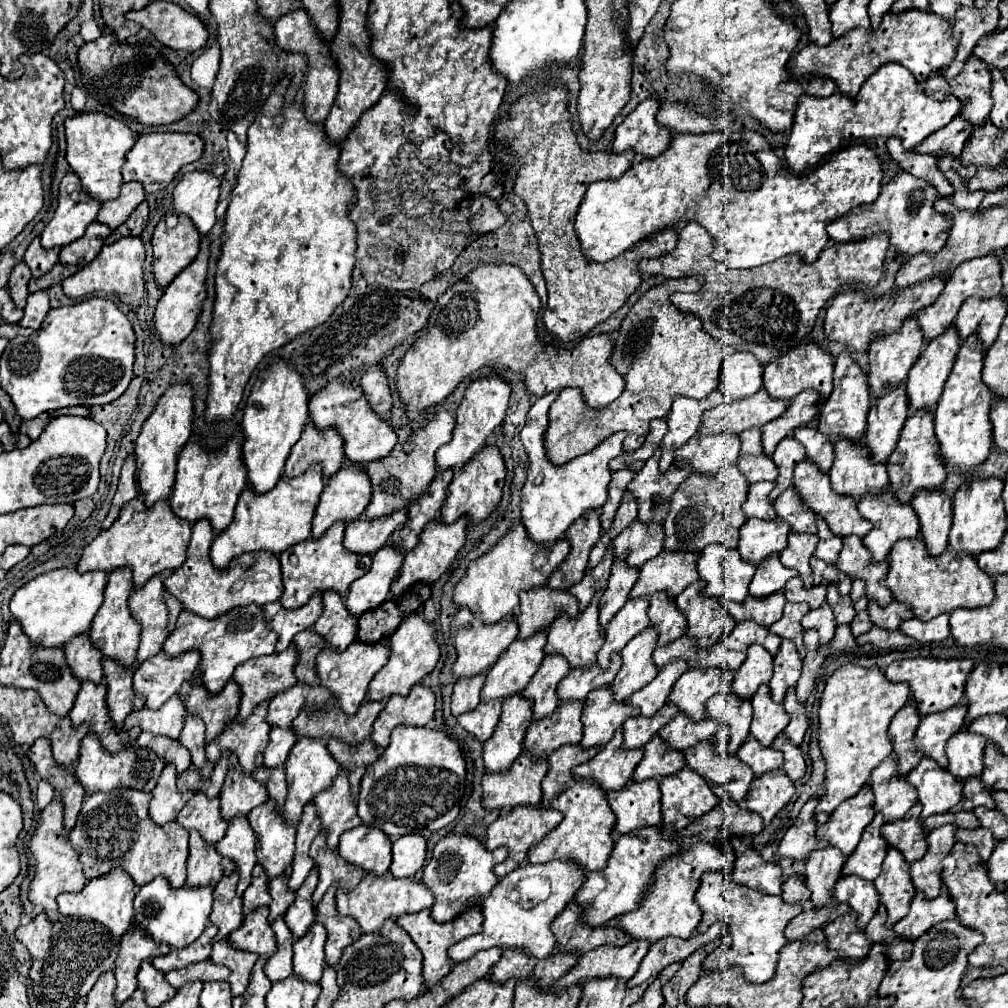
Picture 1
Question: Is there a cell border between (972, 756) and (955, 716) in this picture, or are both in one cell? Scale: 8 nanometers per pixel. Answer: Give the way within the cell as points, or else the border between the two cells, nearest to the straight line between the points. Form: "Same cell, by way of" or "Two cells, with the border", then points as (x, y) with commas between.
Two cells, with the border (947, 769), (947, 741), (950, 740), (952, 736), (955, 736), (959, 731), (966, 728)

